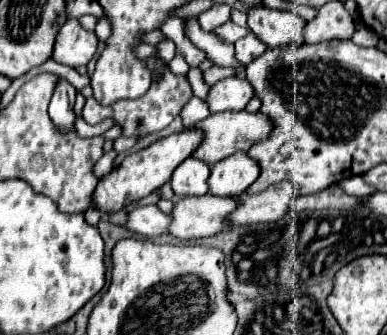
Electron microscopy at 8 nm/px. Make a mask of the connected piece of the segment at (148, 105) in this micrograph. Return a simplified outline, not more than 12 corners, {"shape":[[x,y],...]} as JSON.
{"shape":[[148,57],[152,85],[140,99],[104,107],[86,99],[82,117],[112,117],[122,135],[164,129],[192,99],[186,75]]}

